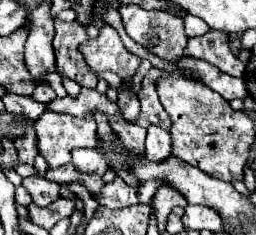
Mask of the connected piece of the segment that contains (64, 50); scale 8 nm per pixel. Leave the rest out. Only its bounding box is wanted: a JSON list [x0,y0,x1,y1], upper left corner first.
[55,18,99,88]

